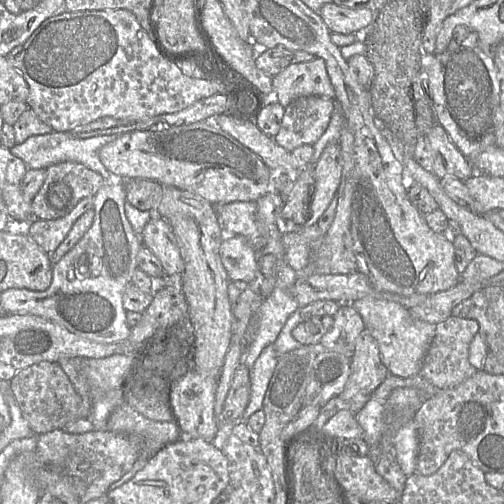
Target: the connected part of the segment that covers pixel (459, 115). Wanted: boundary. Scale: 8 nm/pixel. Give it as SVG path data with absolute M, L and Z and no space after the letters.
M463 26L457 27L447 48L440 54L433 54L426 58L425 72L428 77L429 97L434 108L436 123L447 132L460 152L468 159L494 146L496 142L495 114L500 107L502 83L498 77L493 56L482 50L478 35Z

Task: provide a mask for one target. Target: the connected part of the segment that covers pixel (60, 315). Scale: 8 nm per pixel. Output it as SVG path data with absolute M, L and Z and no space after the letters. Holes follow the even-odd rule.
M113 179L105 181L105 184L99 189L99 191L94 196L93 202L93 210L94 210L94 219L91 227L88 231L84 234L84 236L78 241L78 243L69 251L67 252L58 262L53 265L52 271L52 282L50 286L45 291L32 291L29 289L20 289L20 288L10 288L3 292L1 292L1 307L5 315L12 315L12 314L31 314L43 317L45 319L51 320L53 322L58 323L59 325L65 327L70 332L77 334L83 338L99 342L99 343L116 343L116 342L124 342L128 339L131 328L127 324L126 319L126 310L123 307L123 293L125 288L128 284L131 283L131 278L138 268L137 265L137 254L143 245L142 237L136 234L133 230L131 224L129 223L126 214L125 214L125 203L127 202L127 192L124 183L122 180L131 180L131 179ZM95 248L98 249L98 257L101 259L102 269L99 275L97 276L85 276L86 270L86 256L91 256L93 252L95 252Z

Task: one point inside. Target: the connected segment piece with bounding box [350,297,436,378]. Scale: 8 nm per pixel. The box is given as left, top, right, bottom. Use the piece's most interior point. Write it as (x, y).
(403, 341)

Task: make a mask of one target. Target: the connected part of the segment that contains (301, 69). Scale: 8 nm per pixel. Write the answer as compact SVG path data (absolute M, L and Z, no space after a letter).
M316 57L311 62L292 64L272 77L273 90L283 107L300 97L320 96L335 99L325 61Z

